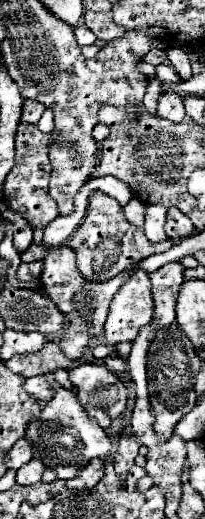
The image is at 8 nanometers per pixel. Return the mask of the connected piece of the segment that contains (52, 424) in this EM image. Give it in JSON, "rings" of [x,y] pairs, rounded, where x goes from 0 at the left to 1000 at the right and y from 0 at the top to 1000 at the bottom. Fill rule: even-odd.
{"rings":[[[293,744],[263,767],[205,786],[205,798],[166,805],[127,829],[127,844],[146,848],[176,882],[195,882],[234,902],[254,902],[283,921],[332,925],[380,913],[459,882],[517,882],[546,865],[546,848],[517,832],[439,805],[410,786],[380,782],[361,759]],[[322,825],[322,840],[312,840]]]}

